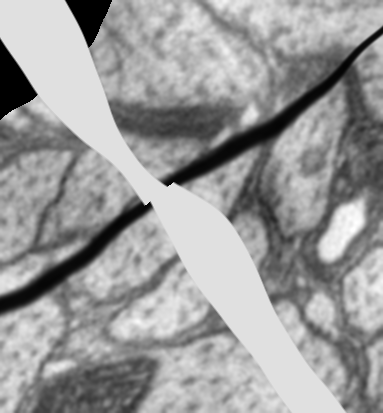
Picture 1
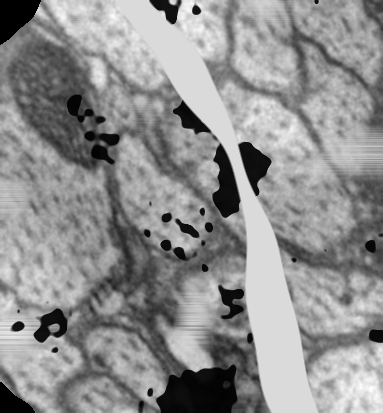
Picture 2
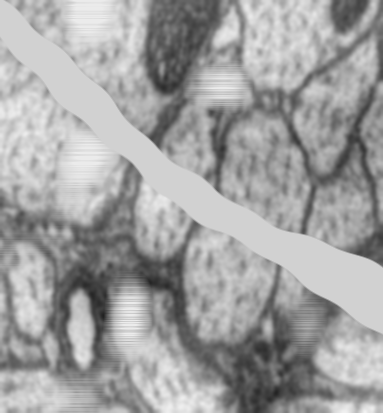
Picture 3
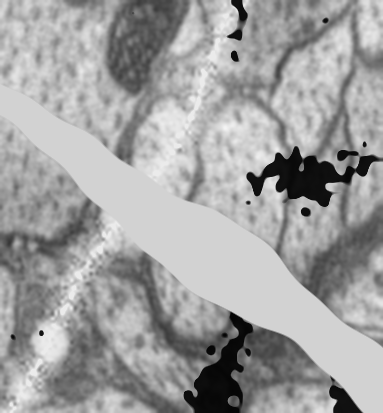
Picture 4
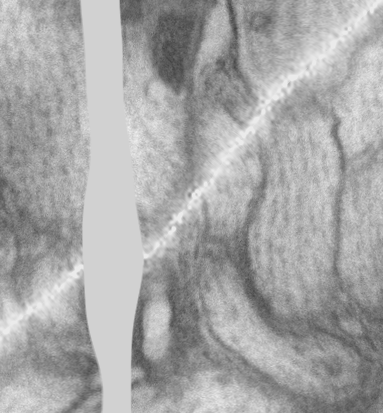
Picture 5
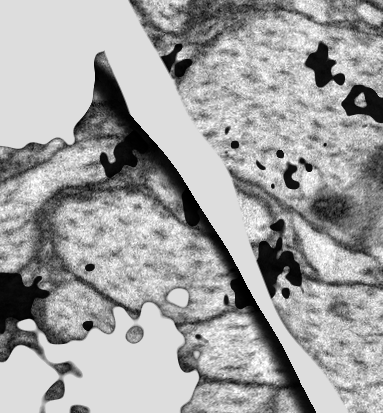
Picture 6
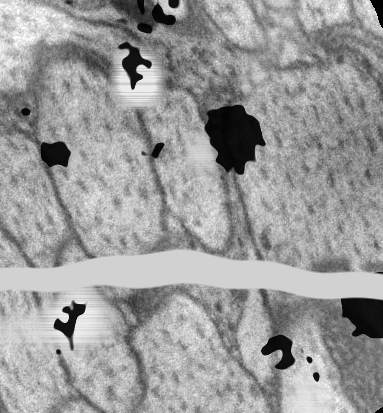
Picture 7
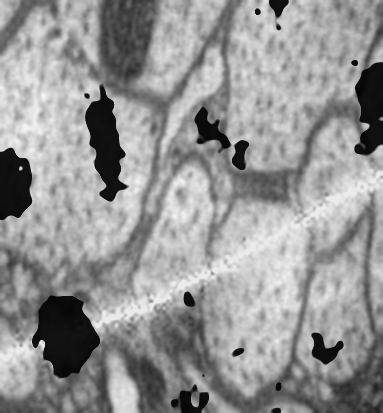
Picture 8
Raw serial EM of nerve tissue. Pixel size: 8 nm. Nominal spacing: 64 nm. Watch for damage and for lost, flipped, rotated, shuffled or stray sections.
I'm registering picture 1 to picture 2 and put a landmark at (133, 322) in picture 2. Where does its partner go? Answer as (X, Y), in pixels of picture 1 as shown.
(332, 277)

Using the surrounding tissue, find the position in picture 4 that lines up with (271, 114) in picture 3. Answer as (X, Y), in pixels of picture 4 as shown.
(243, 90)

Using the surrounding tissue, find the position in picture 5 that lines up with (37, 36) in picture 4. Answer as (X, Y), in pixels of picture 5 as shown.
(41, 34)

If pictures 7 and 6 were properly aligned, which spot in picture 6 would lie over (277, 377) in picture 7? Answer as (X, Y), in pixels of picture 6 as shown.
(367, 266)

